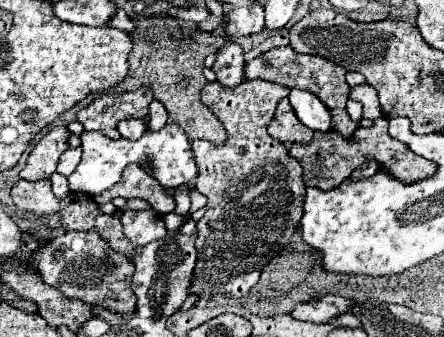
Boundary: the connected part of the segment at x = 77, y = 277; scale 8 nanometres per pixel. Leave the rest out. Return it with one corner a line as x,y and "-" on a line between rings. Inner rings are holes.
67,232
59,238
45,242
31,254
27,268
39,274
45,284
61,290
67,298
113,310
127,320
135,312
135,296
129,288
133,262
113,252
109,244
103,238
99,238
97,232

